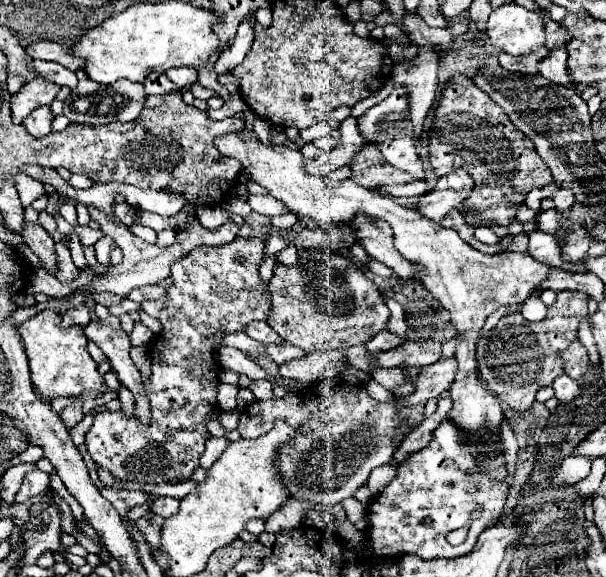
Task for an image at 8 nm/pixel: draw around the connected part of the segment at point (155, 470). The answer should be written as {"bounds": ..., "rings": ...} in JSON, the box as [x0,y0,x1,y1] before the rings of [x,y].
{"bounds":[86,237,272,485],"rings":[[[236,237],[232,243],[222,245],[222,247],[198,247],[198,249],[194,249],[194,251],[190,251],[184,259],[180,259],[180,261],[176,261],[176,263],[172,265],[172,279],[174,279],[174,283],[168,287],[168,293],[166,293],[162,299],[144,301],[144,303],[142,303],[142,309],[144,309],[148,315],[160,319],[162,325],[164,325],[164,331],[162,331],[160,339],[154,341],[154,343],[156,343],[156,351],[154,351],[156,355],[152,355],[152,375],[150,375],[148,379],[144,379],[144,389],[146,389],[146,397],[148,397],[148,401],[150,401],[152,419],[150,419],[150,423],[146,425],[146,423],[142,423],[142,421],[136,417],[136,411],[132,413],[132,417],[126,417],[126,413],[124,413],[122,409],[118,409],[118,411],[102,411],[102,413],[94,415],[94,423],[92,423],[90,431],[86,433],[86,449],[88,449],[92,461],[94,461],[98,467],[110,471],[116,479],[122,479],[122,481],[128,481],[128,479],[130,479],[130,481],[148,483],[148,485],[154,485],[154,483],[178,483],[178,481],[182,481],[182,479],[190,479],[192,473],[200,467],[200,461],[198,461],[198,459],[200,459],[200,455],[204,453],[206,441],[210,439],[210,431],[206,429],[204,423],[210,419],[210,415],[212,415],[214,411],[218,411],[218,409],[216,409],[216,407],[218,407],[216,391],[218,391],[220,379],[218,379],[218,371],[216,371],[214,351],[222,347],[222,339],[224,339],[226,335],[236,333],[236,331],[246,331],[246,325],[250,325],[252,321],[266,321],[268,313],[272,311],[272,299],[270,299],[270,293],[268,293],[268,283],[264,283],[264,281],[260,279],[260,273],[258,273],[264,255],[266,255],[266,241],[264,241],[264,239],[258,239],[258,237]]]}

